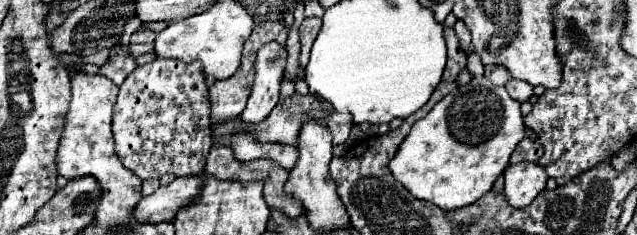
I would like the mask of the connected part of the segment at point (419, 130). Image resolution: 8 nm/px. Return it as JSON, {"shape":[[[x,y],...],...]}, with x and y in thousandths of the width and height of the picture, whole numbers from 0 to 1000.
{"shape":[[[743,323],[736,357],[717,366],[711,400],[702,400],[667,502],[648,528],[645,562],[630,604],[620,672],[611,689],[611,723],[651,843],[680,860],[695,894],[714,894],[743,868],[774,800],[777,766],[799,706],[799,672],[808,621],[821,587],[824,536],[815,434],[805,426],[790,366],[777,366],[758,323]]]}

